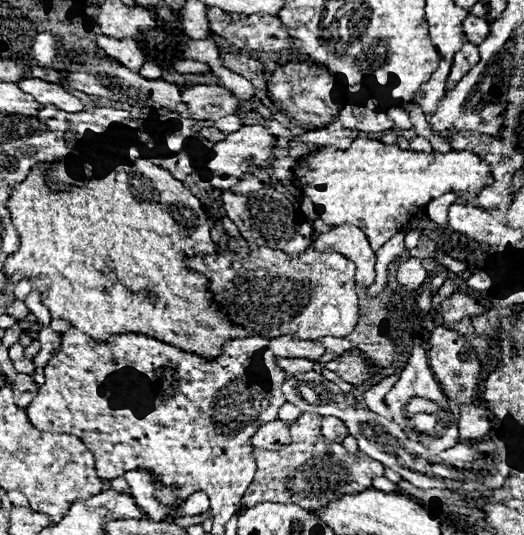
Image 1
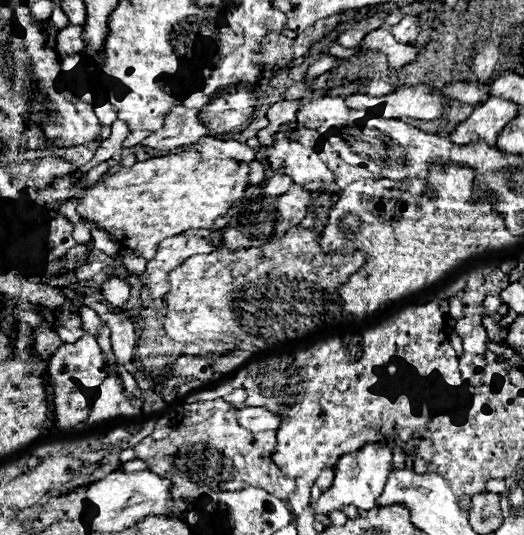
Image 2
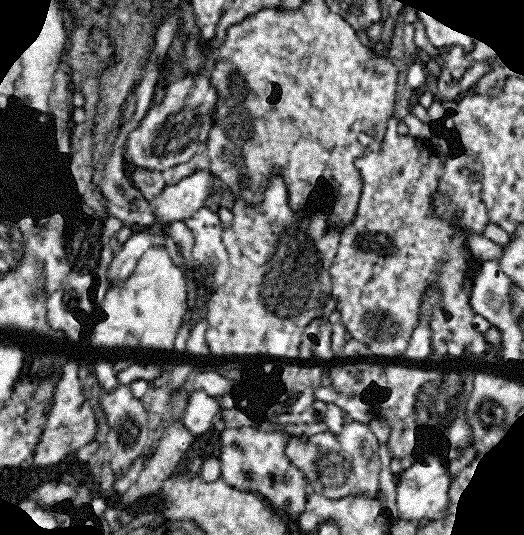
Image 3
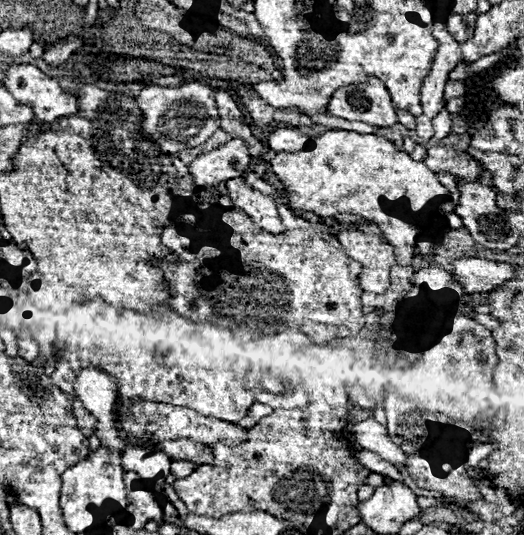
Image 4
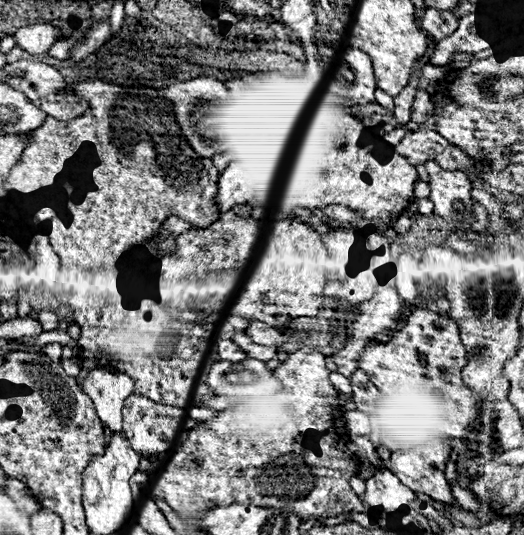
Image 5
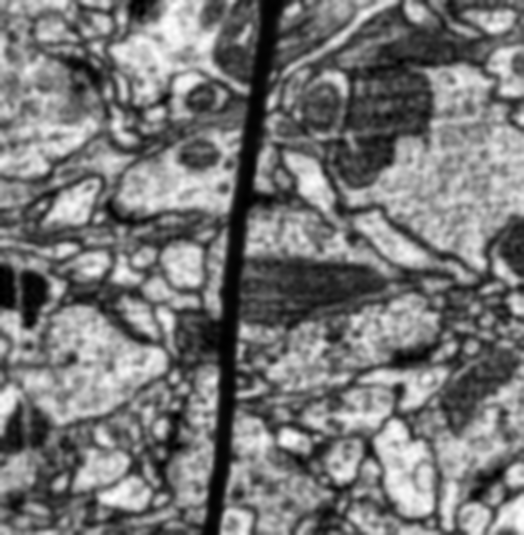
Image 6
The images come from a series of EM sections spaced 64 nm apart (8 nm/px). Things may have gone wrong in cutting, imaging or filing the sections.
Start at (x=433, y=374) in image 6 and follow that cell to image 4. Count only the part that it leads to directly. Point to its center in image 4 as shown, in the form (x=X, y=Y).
(x=96, y=392)

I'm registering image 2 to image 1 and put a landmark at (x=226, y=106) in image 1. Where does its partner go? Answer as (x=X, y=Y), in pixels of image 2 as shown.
(x=300, y=117)

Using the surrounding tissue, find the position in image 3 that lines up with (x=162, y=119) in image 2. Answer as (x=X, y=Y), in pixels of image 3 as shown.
(x=58, y=322)

